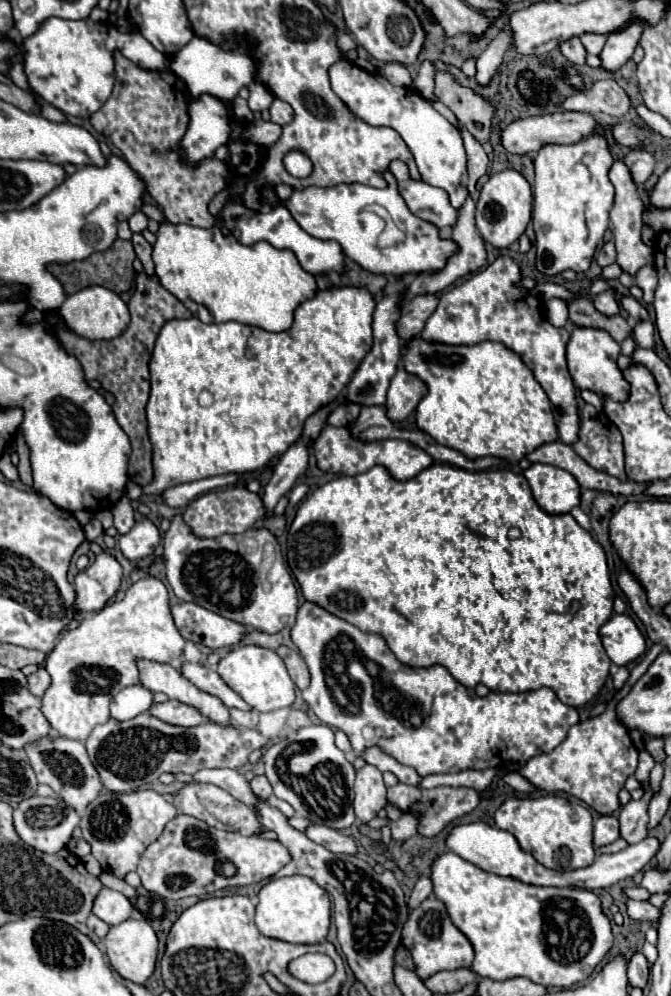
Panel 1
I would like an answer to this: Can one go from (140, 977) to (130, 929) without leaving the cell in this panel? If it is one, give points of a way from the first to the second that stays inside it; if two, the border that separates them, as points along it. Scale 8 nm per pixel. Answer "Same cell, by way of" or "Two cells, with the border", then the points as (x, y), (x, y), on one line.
Same cell, by way of (130, 953)

